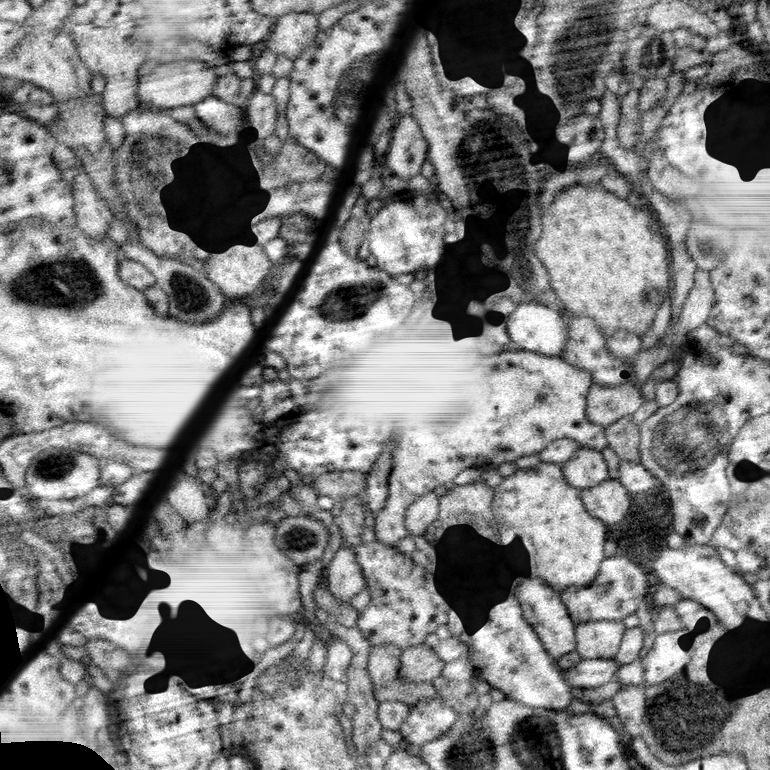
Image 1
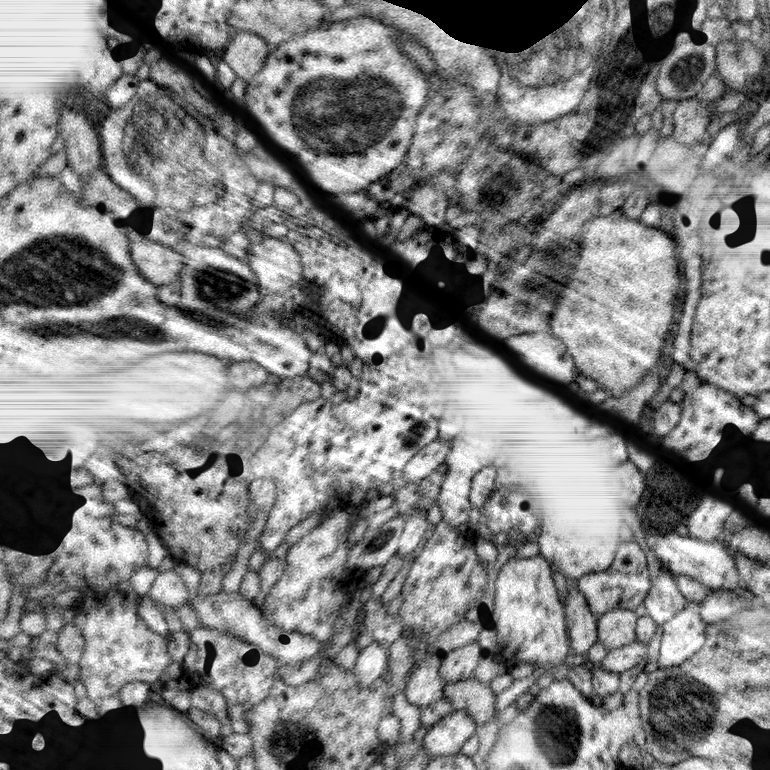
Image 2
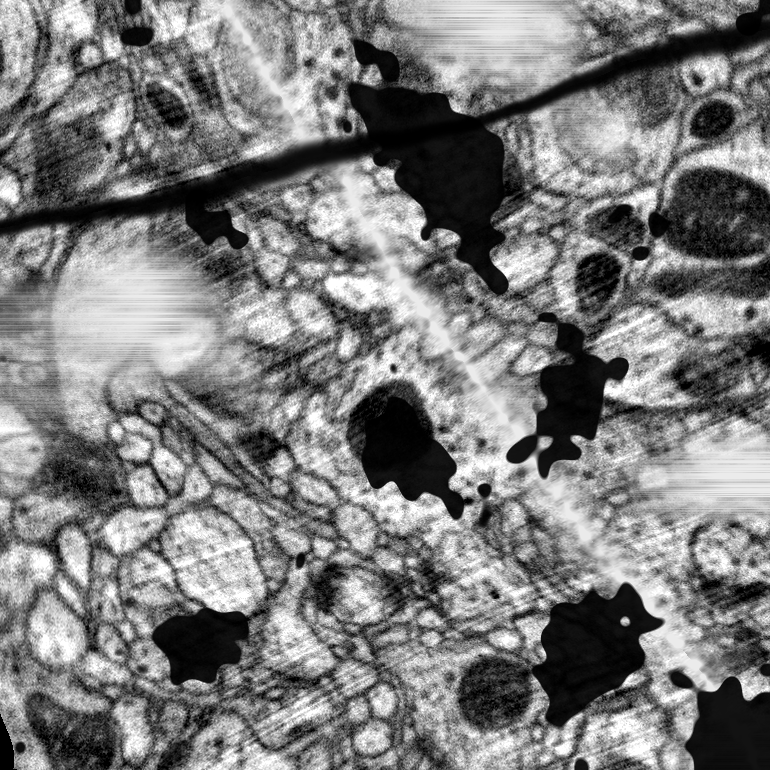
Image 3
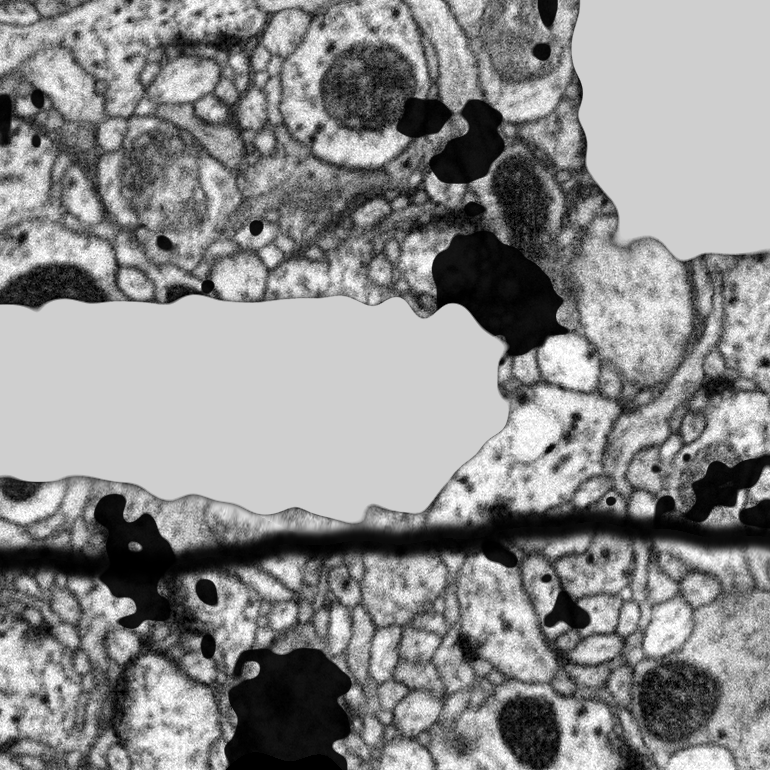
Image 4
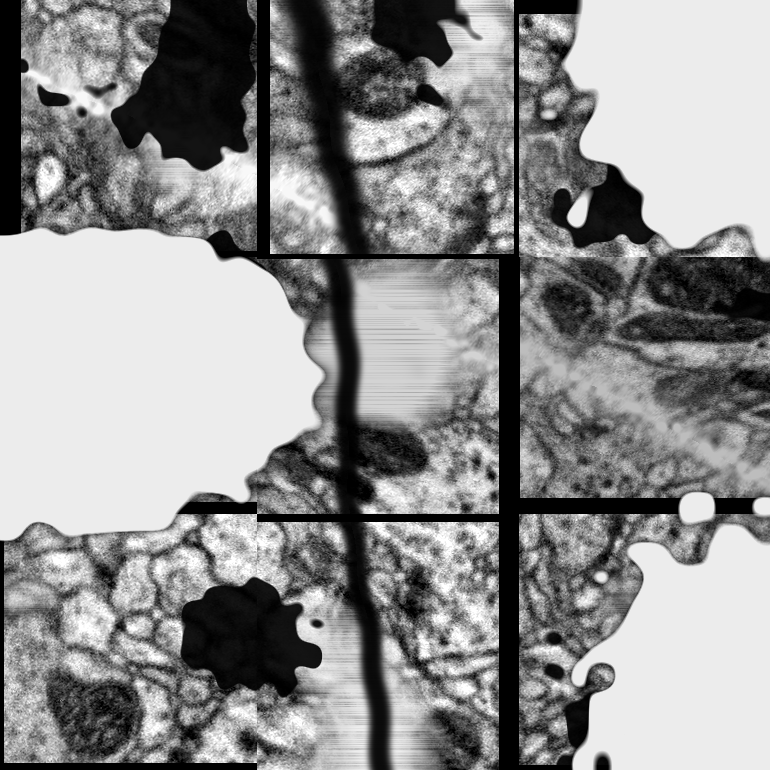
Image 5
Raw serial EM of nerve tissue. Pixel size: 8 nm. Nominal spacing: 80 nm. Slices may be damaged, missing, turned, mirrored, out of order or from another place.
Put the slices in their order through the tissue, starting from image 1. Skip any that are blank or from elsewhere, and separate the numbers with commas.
1, 4, 2, 5, 3

